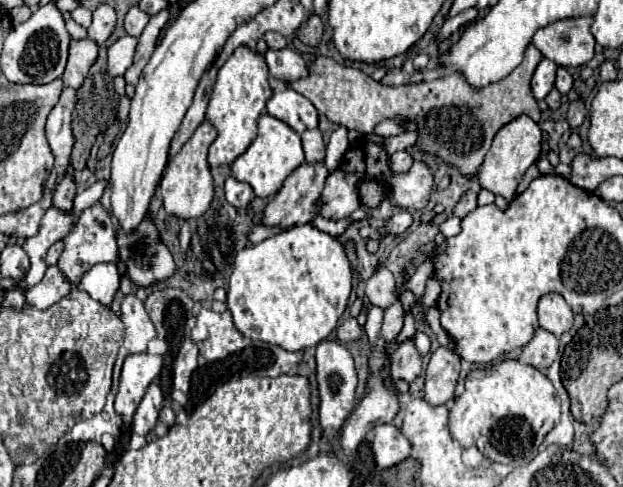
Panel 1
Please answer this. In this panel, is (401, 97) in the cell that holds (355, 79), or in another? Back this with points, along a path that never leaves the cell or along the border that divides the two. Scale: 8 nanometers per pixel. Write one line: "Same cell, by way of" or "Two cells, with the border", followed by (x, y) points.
Same cell, by way of (379, 88)

